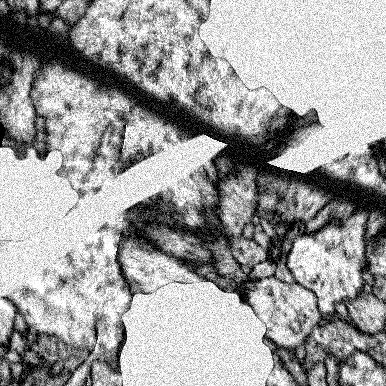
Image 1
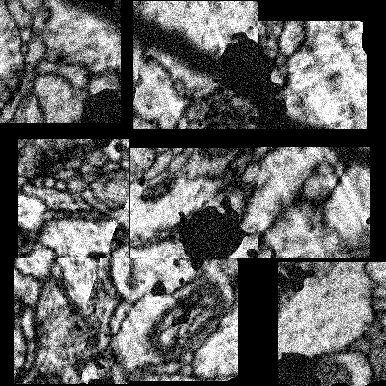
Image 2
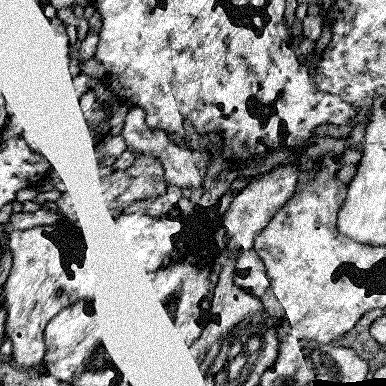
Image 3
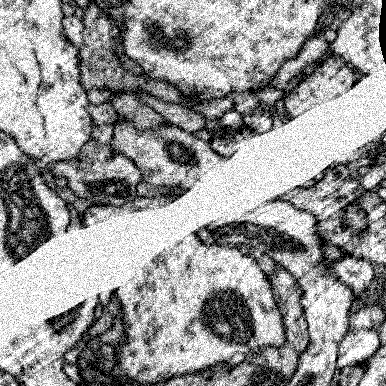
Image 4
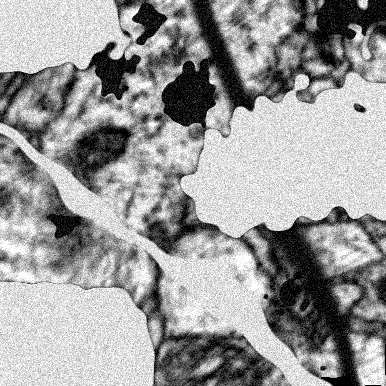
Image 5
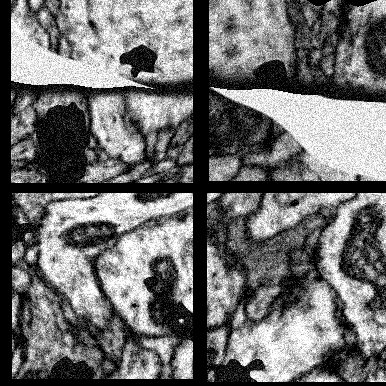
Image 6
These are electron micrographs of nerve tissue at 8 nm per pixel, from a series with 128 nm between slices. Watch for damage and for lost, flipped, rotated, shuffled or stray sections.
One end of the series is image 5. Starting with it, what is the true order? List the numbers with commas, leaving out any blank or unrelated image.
5, 1, 3, 2, 6, 4

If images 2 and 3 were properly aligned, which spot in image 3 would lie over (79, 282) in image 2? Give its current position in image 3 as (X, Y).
(22, 345)

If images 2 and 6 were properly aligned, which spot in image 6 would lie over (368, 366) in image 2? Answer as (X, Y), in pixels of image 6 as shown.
(349, 376)

